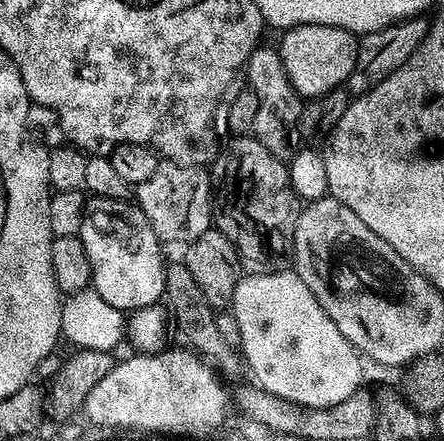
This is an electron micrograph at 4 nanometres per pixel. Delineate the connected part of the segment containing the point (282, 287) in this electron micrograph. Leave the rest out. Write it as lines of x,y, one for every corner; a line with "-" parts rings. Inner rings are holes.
295,270
272,271
269,275
245,274
234,289
230,314
236,318
240,334
238,347
251,371
251,378
271,395
304,408
322,408
346,401
362,387
360,352
350,345
350,341
346,341
346,337
342,337
342,333
338,333
338,325
330,321
322,305
318,305
314,293
310,293
306,281
302,281

